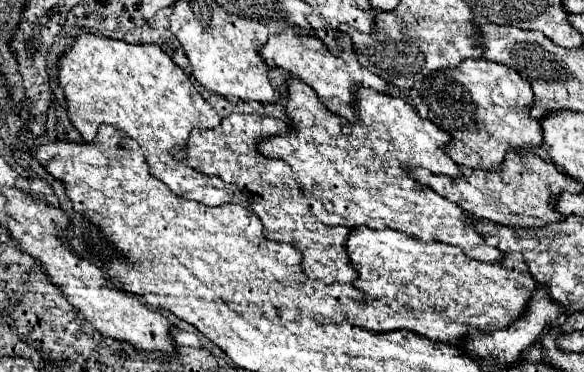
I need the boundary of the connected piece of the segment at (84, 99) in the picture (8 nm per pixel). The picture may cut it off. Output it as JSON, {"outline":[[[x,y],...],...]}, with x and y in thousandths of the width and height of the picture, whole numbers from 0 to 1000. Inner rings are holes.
{"outline":[[[137,86],[120,140],[103,156],[99,215],[110,237],[116,312],[147,382],[164,371],[171,333],[188,333],[240,387],[257,441],[257,468],[308,527],[358,554],[372,551],[377,532],[392,532],[397,548],[428,559],[425,527],[404,495],[387,495],[370,473],[349,473],[325,452],[315,425],[298,419],[305,392],[318,403],[315,392],[322,392],[322,366],[332,344],[373,344],[380,317],[267,118],[219,118],[212,108]]]}

